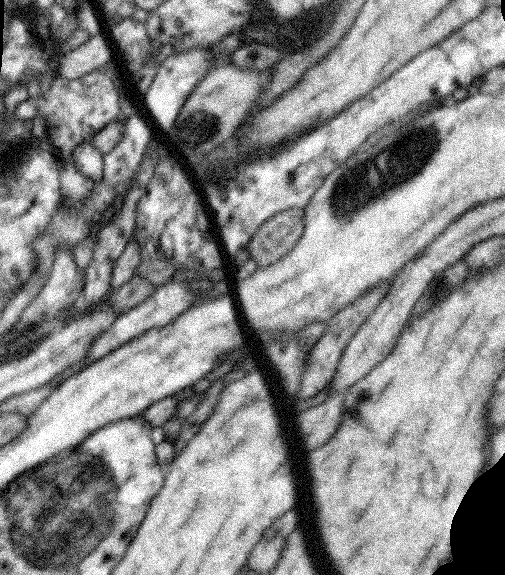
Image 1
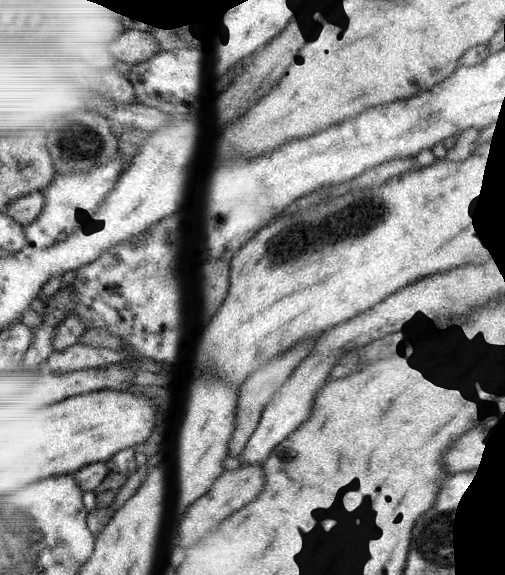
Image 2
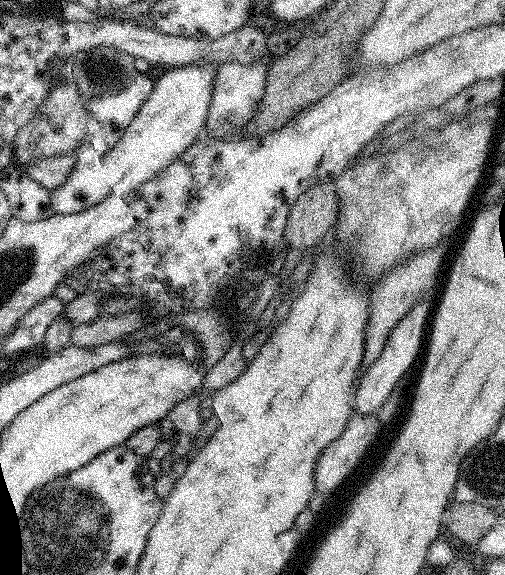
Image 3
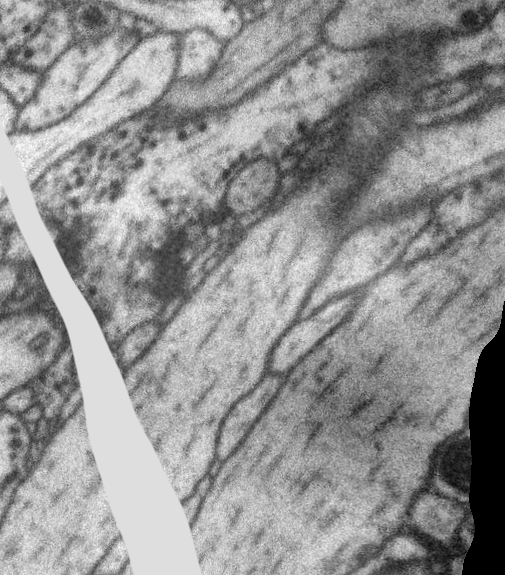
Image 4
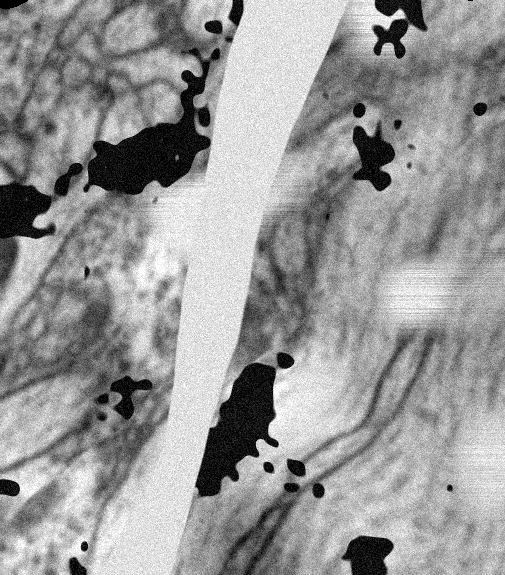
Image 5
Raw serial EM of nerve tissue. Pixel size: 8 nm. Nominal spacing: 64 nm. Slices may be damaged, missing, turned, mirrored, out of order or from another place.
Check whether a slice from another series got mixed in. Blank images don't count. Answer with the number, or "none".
none

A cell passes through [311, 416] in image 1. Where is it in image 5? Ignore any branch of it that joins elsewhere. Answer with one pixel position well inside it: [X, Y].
[333, 452]

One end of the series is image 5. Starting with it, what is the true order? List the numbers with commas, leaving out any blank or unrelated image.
5, 4, 3, 2, 1

